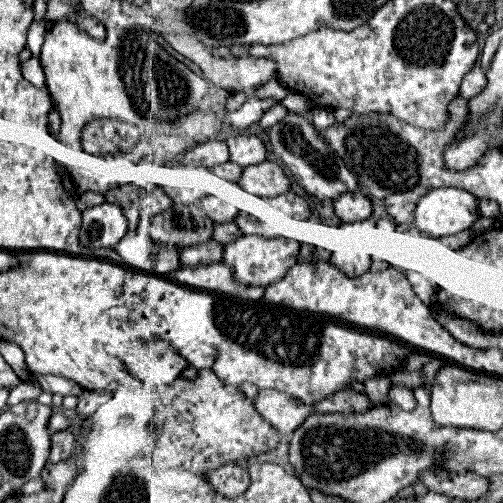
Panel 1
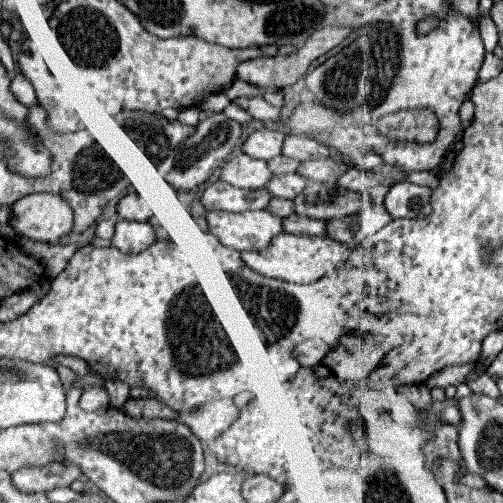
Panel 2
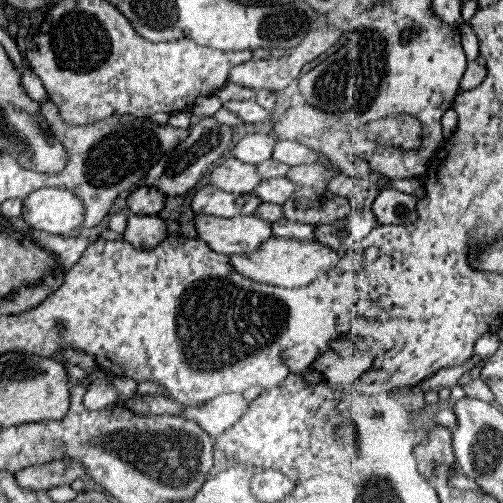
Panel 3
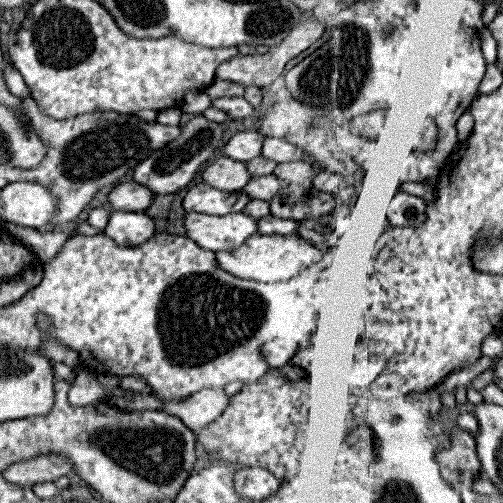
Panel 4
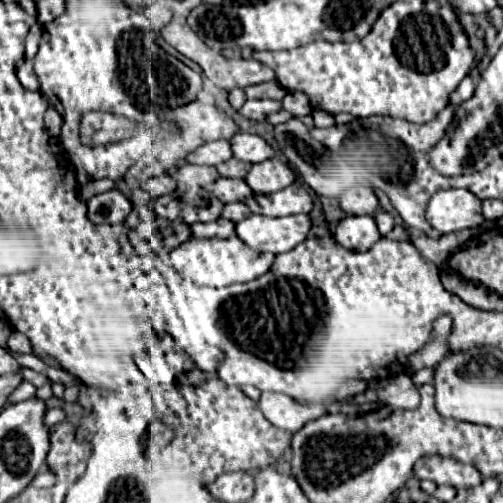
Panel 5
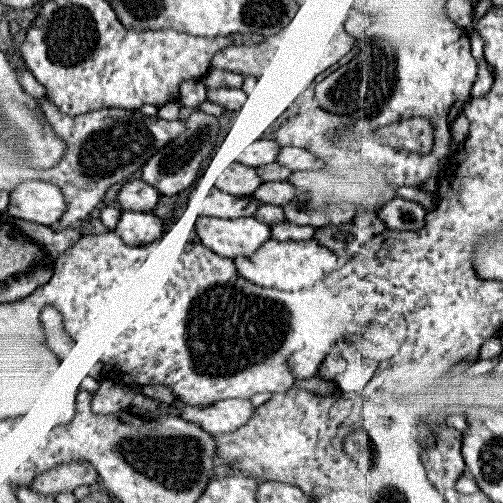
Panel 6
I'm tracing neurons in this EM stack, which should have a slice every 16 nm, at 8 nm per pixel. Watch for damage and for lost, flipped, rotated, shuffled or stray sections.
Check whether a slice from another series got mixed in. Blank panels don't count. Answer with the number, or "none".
none

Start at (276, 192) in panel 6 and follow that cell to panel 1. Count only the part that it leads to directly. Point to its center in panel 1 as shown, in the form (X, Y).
(223, 209)

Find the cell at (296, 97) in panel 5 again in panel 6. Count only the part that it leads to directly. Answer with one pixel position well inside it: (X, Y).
(193, 92)

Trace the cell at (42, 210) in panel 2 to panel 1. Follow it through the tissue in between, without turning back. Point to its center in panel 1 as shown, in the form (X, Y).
(450, 211)

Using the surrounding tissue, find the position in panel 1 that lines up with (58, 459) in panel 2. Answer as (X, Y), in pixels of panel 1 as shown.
(440, 464)

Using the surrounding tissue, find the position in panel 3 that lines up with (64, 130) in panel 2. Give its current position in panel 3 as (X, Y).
(74, 125)

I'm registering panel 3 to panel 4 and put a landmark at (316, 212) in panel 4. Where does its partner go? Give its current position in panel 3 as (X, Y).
(331, 216)

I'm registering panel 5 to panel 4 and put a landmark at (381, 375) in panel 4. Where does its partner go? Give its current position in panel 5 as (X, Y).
(136, 371)

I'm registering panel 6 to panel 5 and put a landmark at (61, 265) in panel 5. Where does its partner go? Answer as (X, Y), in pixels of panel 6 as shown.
(450, 272)

